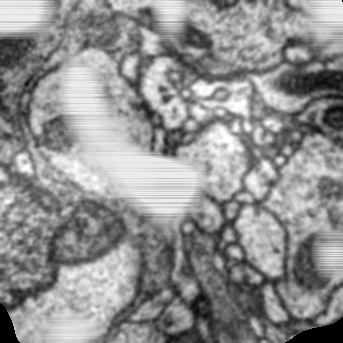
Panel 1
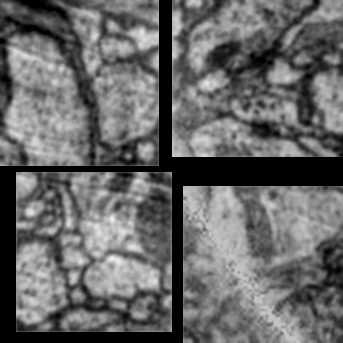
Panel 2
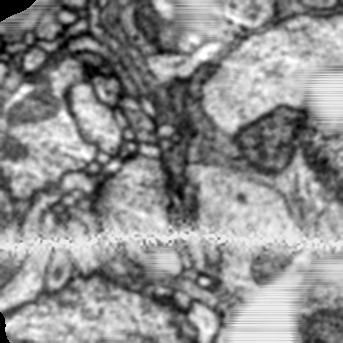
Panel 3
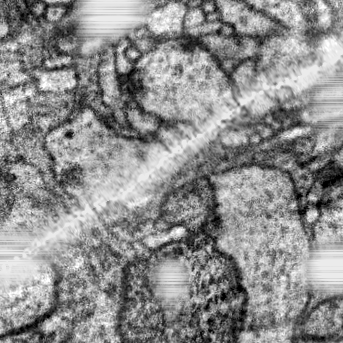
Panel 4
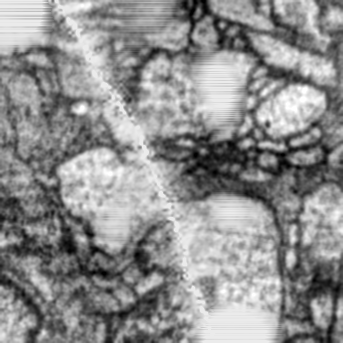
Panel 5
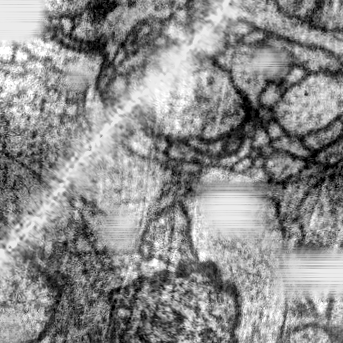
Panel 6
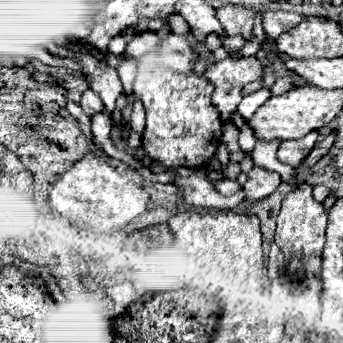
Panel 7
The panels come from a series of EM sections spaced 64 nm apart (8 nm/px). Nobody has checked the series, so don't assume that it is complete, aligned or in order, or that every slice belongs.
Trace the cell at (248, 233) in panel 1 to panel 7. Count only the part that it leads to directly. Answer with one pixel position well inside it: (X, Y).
(303, 111)

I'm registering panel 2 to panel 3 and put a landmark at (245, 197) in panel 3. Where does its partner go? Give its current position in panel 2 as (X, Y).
(312, 224)

